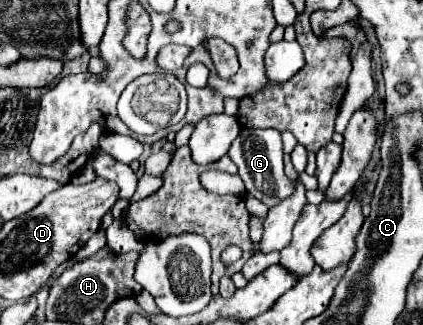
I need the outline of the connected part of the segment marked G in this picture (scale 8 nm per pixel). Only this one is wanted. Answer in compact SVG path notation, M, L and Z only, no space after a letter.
M241 128L239 136L231 144L229 158L237 164L239 176L245 182L249 194L265 202L271 208L271 198L287 198L293 192L293 180L283 172L283 142L281 134L271 128Z

